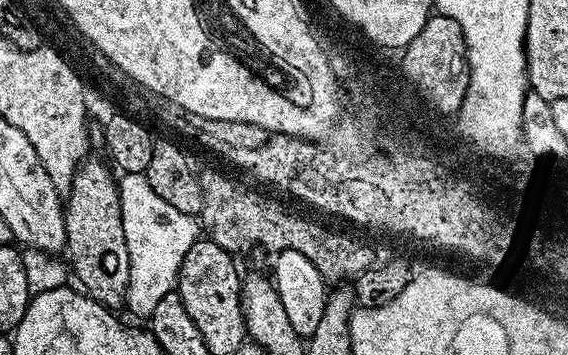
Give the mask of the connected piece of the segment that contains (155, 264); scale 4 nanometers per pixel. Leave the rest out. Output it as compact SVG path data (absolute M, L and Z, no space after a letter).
M124 173L118 181L120 214L123 217L124 242L130 259L130 279L126 303L131 311L144 319L166 294L173 292L186 251L197 241L200 225L193 214L180 213L150 187L147 174Z

